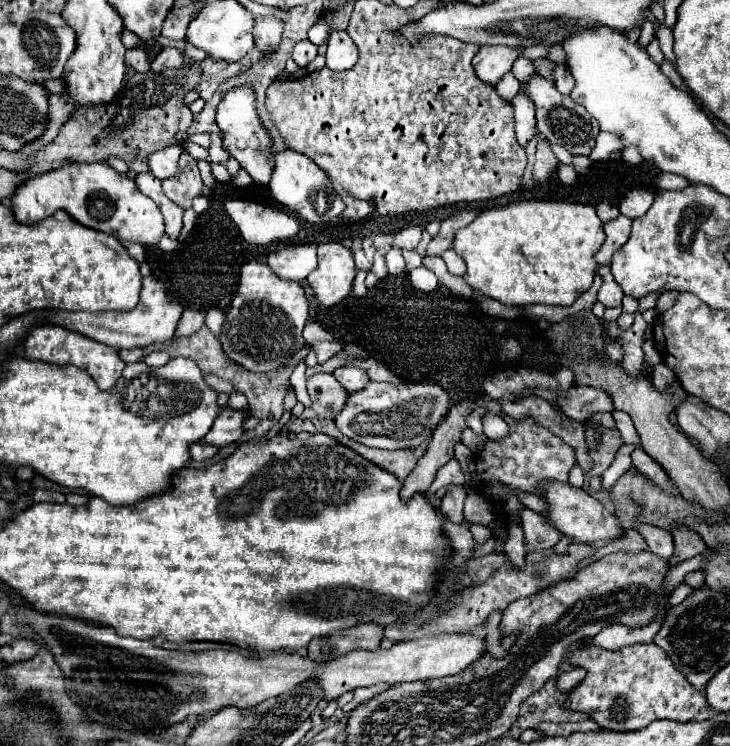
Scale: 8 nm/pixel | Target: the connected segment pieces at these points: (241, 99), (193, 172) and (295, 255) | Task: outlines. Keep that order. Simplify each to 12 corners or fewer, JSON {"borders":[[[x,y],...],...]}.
{"borders":[[[229,90],[217,106],[223,146],[255,184],[271,176],[271,140],[253,90]],[[183,154],[163,192],[183,210],[203,194],[197,160]],[[283,244],[267,254],[285,280],[303,280],[317,264],[315,244]]]}

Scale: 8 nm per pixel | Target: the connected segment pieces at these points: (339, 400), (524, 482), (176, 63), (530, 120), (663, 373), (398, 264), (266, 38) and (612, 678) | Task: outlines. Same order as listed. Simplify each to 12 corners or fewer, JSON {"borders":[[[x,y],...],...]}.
{"borders":[[[327,372],[307,378],[311,408],[335,420],[349,398]],[[531,420],[477,458],[483,484],[567,482],[575,452]],[[163,48],[151,62],[153,72],[183,66],[177,48]],[[519,92],[513,98],[521,146],[535,134],[535,108]],[[657,364],[651,382],[659,392],[667,392],[677,380],[667,364]],[[399,248],[385,254],[389,274],[407,272]],[[275,16],[255,22],[255,46],[271,52],[281,42],[283,22]],[[657,644],[589,646],[569,708],[607,730],[707,704]]]}

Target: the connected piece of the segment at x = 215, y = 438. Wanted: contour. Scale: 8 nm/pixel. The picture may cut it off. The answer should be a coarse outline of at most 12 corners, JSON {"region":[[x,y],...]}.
{"region":[[221,408],[201,440],[223,448],[243,434],[245,412]]}

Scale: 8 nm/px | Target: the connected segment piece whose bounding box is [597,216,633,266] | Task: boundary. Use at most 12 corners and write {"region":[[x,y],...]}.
{"region":[[619,216],[607,222],[607,240],[597,252],[597,264],[611,264],[613,254],[629,240],[633,220]]}

